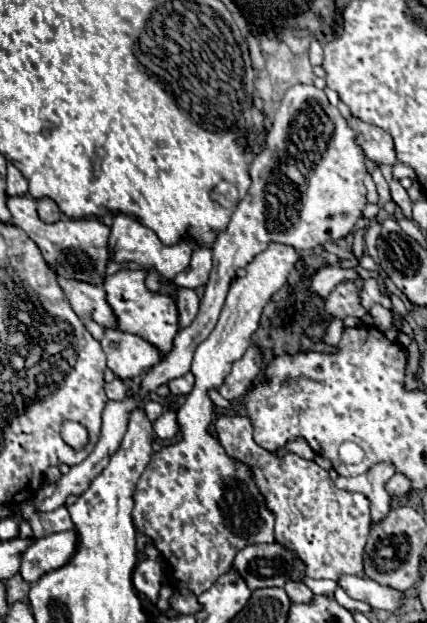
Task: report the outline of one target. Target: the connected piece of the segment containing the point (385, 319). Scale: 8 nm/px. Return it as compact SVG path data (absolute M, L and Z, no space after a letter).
M374 304L374 306L370 308L370 314L372 314L372 318L374 318L374 326L378 326L378 330L382 330L382 332L386 332L388 328L396 330L394 324L392 324L392 312L386 310L384 306Z

